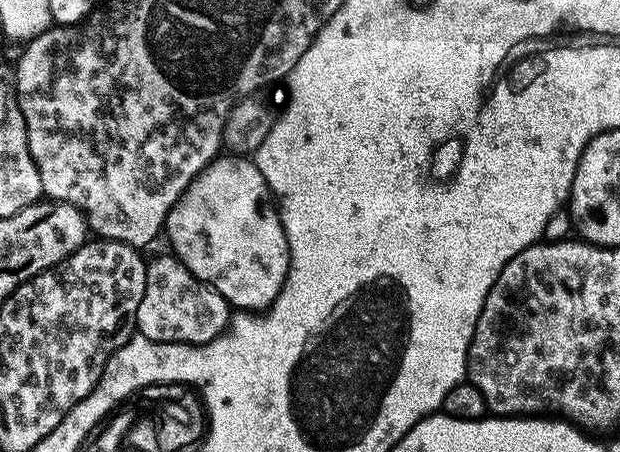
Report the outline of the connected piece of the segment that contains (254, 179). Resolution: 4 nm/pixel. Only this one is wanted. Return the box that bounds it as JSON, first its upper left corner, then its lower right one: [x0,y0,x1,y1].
[165,155,291,311]

